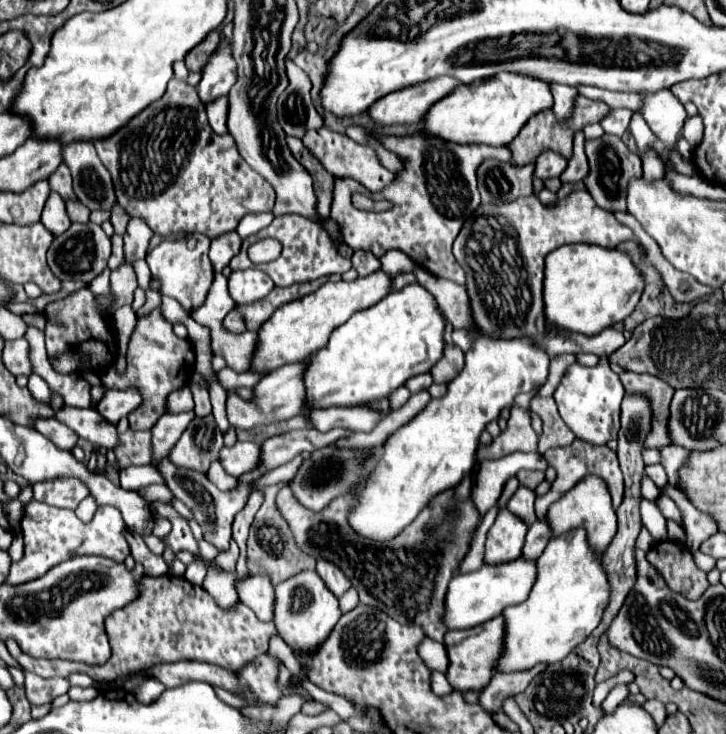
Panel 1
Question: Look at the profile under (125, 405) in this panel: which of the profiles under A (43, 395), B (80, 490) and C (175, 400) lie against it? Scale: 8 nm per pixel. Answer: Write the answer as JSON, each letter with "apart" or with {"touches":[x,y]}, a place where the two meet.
{"A":"apart","B":"apart","C":"apart"}

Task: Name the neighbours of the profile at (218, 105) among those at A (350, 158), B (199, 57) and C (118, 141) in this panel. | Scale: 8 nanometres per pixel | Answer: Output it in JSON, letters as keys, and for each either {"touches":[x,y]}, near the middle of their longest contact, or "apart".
{"A":"apart","B":"apart","C":{"touches":[210,124]}}

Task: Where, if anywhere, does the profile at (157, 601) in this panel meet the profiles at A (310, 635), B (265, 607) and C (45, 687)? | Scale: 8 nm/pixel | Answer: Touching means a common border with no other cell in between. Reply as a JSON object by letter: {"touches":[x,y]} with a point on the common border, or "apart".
{"A":{"touches":[275,627]},"B":{"touches":[254,612]},"C":{"touches":[32,673]}}

